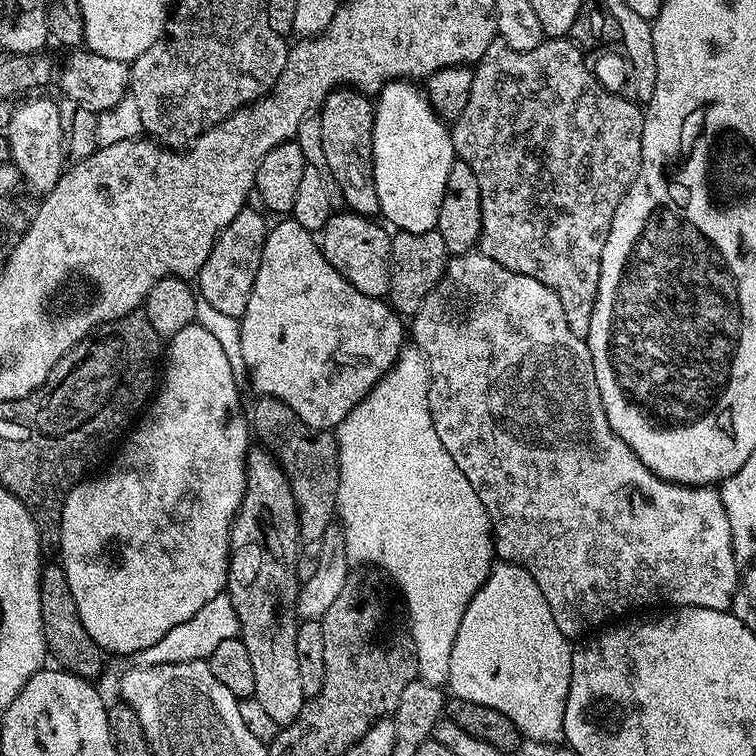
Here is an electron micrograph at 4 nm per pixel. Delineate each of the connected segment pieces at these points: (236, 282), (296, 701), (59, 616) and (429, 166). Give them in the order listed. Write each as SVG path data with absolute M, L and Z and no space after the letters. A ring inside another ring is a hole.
M246 206L241 210L238 218L234 218L234 222L230 222L230 226L222 230L196 277L199 295L223 314L237 318L243 316L246 303L252 297L258 268L261 266L264 239L268 236L270 227L269 221L264 221L265 213L260 212L255 212L252 206Z
M256 446L249 451L248 469L246 470L246 490L242 494L242 502L240 508L236 511L236 517L232 523L230 530L230 550L228 551L228 586L226 594L234 602L234 610L238 614L238 622L240 623L240 639L246 646L246 650L250 653L250 663L254 665L254 698L258 702L262 702L264 707L270 714L270 718L274 718L274 722L281 726L287 726L294 722L294 718L298 718L298 714L302 710L306 699L302 690L302 674L298 674L298 650L296 649L296 629L298 627L298 617L296 614L296 595L300 593L302 583L301 577L296 577L296 563L300 560L300 548L302 549L302 541L300 538L300 519L298 518L298 510L294 502L294 494L290 482L286 478L286 474L282 470L280 463L268 453L268 449L263 446Z
M53 562L53 564L45 563L40 569L40 601L42 602L42 634L44 640L48 643L48 651L51 659L56 659L55 663L59 665L65 672L72 672L76 676L82 676L85 678L96 678L96 675L104 668L104 659L106 659L105 653L94 642L94 638L90 638L90 634L86 634L86 626L82 626L82 618L78 618L78 606L74 606L74 594L70 594L70 582L66 582L66 574L63 567L59 563Z
M392 81L379 93L374 107L372 165L380 202L379 215L385 216L383 219L393 229L402 232L431 232L438 222L450 166L458 158L449 125L440 119L425 89L416 82Z

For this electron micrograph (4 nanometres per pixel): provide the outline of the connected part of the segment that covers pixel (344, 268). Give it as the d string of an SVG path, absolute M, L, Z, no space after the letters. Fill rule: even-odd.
M343 211L333 214L323 232L319 233L318 243L326 262L330 262L330 266L334 266L334 270L354 286L354 290L367 296L387 297L392 277L392 236L389 229L383 223L375 224L377 221L373 217Z

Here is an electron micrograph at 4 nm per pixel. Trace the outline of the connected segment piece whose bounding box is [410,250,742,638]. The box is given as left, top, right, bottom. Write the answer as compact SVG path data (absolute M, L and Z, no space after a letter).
M479 250L456 254L444 267L444 277L438 286L430 290L426 302L422 302L416 315L411 317L410 336L416 339L413 340L415 347L428 357L428 369L432 375L428 387L428 405L434 430L438 430L438 438L442 438L442 446L446 446L446 452L450 458L454 458L458 470L462 470L470 486L474 486L474 494L478 494L490 518L495 555L501 561L526 570L530 578L538 582L538 590L542 590L542 598L546 598L546 606L550 606L550 614L554 614L554 622L558 622L558 630L562 630L564 636L583 637L623 617L620 616L623 612L648 608L651 604L664 604L660 606L671 606L676 610L705 608L725 611L733 607L742 572L740 568L736 569L738 561L732 549L730 518L719 491L712 486L671 484L669 480L660 479L636 457L626 442L622 442L622 438L616 436L598 394L598 378L594 378L588 342L570 331L570 322L566 322L562 302L558 302L558 294L554 294L554 290L542 286L542 282L532 276L506 270L506 266L494 262L494 258L485 256Z

